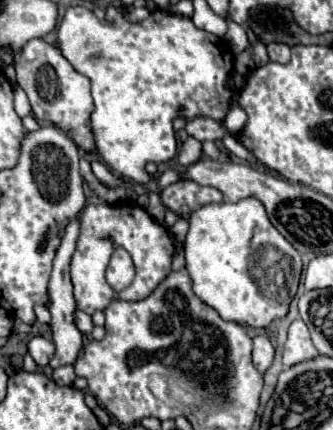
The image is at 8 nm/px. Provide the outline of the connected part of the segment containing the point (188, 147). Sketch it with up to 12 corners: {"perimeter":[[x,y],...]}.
{"perimeter":[[188,138],[178,152],[180,164],[202,158],[202,144]]}

